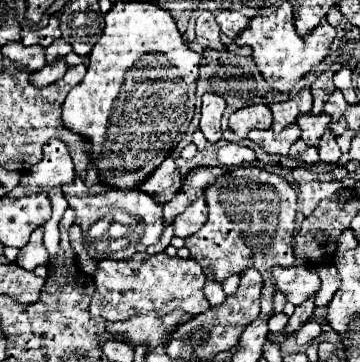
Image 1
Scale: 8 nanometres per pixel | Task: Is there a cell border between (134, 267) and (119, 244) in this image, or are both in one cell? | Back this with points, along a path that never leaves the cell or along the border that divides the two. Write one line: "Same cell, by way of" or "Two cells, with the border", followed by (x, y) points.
Two cells, with the border (97, 262), (101, 261), (102, 259), (129, 259), (130, 257), (132, 257), (132, 255), (135, 255), (136, 253), (146, 252)

